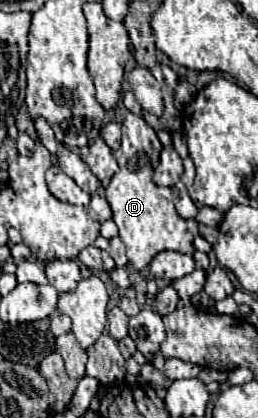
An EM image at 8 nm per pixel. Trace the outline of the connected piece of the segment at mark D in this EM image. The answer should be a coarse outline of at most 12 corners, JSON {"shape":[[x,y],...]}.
{"shape":[[129,112],[107,202],[137,270],[193,254],[195,219],[153,182],[155,130]]}

